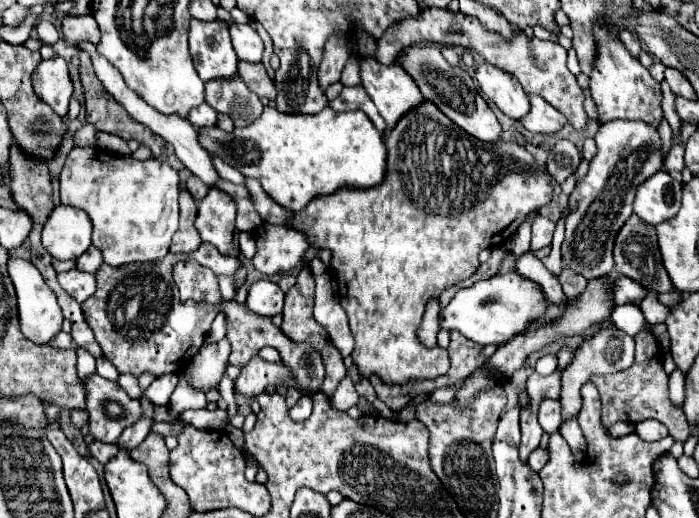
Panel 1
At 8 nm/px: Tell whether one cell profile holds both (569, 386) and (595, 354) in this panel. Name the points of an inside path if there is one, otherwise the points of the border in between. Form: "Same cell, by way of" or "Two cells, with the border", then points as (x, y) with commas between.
Same cell, by way of (586, 370)

